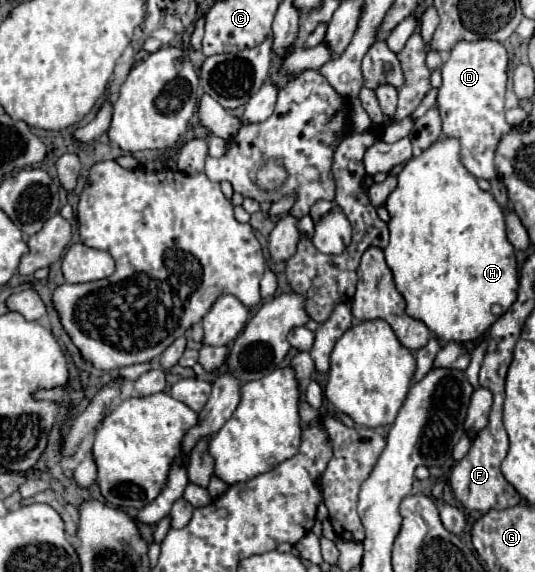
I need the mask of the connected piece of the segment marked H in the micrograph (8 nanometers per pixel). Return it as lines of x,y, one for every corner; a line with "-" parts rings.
454,137
436,139
420,155
404,163
398,185
386,201
390,213
390,243
384,249
386,265
394,275
396,289
406,299
406,313
420,319
442,343
476,341
496,321
490,307
498,303
508,309
518,293
518,269
514,247
506,239
504,213
488,191
482,191
460,161
460,141

